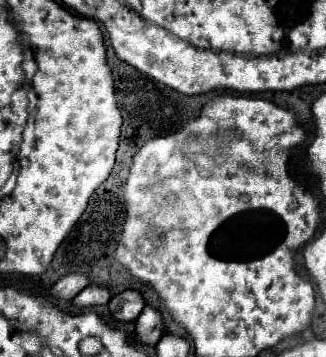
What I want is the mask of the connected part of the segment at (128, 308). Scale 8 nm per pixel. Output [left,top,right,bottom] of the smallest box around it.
[109,291,145,323]

